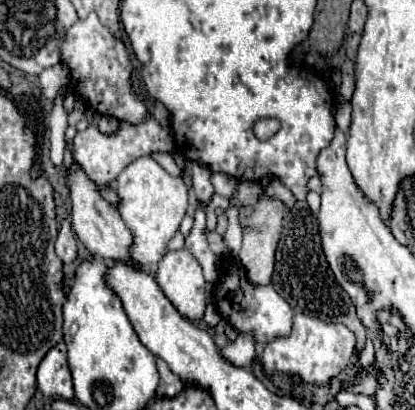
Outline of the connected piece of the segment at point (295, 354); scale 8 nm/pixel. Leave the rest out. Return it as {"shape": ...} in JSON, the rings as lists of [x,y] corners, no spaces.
{"shape":[[[296,315],[292,333],[288,337],[280,337],[268,343],[260,357],[260,363],[266,373],[298,375],[304,383],[324,385],[350,363],[354,355],[354,345],[356,345],[354,333],[348,327],[324,323],[320,319],[306,315]]]}

